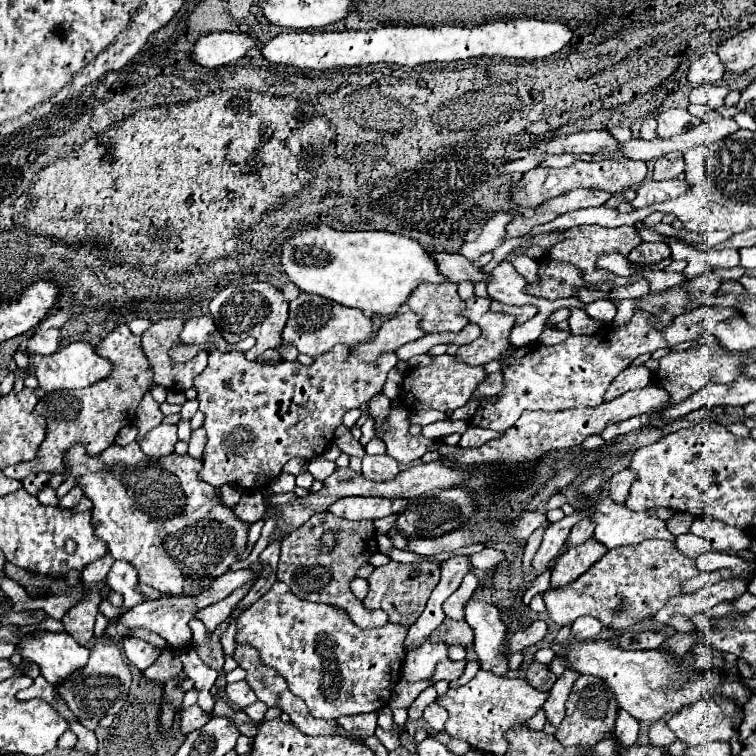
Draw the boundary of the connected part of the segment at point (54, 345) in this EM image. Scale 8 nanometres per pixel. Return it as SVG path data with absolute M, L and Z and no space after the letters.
M37 329L27 343L27 351L33 355L51 355L59 349L59 329Z

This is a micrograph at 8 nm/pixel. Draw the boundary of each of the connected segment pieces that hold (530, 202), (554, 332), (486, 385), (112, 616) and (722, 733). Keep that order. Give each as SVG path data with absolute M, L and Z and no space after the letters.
M575 161L573 165L565 167L565 169L531 169L527 171L521 181L511 189L511 201L515 207L523 207L523 209L533 209L539 207L543 201L553 199L557 195L569 193L573 189L579 187L587 187L587 189L603 189L609 193L621 193L637 183L643 181L647 173L647 167L643 161L599 161L599 163L585 163L585 161Z
M545 327L545 331L539 335L539 341L541 341L543 345L555 345L555 343L565 341L569 335L571 335L569 331L559 331L559 329L555 329L555 327Z
M501 371L491 373L478 385L471 399L494 396L497 395L501 389L503 389L503 374Z
M104 599L99 605L99 612L109 620L115 620L124 612L124 609L122 607L114 607L107 599Z
M701 699L699 703L679 709L667 721L667 725L675 737L689 747L697 747L709 741L729 741L733 735L731 715L709 699Z

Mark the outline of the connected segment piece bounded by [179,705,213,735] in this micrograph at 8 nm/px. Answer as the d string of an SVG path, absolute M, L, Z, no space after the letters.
M193 705L193 707L183 709L181 711L181 721L179 721L181 723L181 733L187 735L187 733L203 727L211 719L211 715L213 713L205 713L199 705Z

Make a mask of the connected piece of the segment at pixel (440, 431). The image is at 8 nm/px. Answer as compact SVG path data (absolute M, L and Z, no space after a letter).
M443 419L443 421L437 421L437 423L431 423L431 425L425 425L423 427L423 435L429 437L429 439L443 439L451 433L463 433L467 429L467 421L453 421L453 419Z

